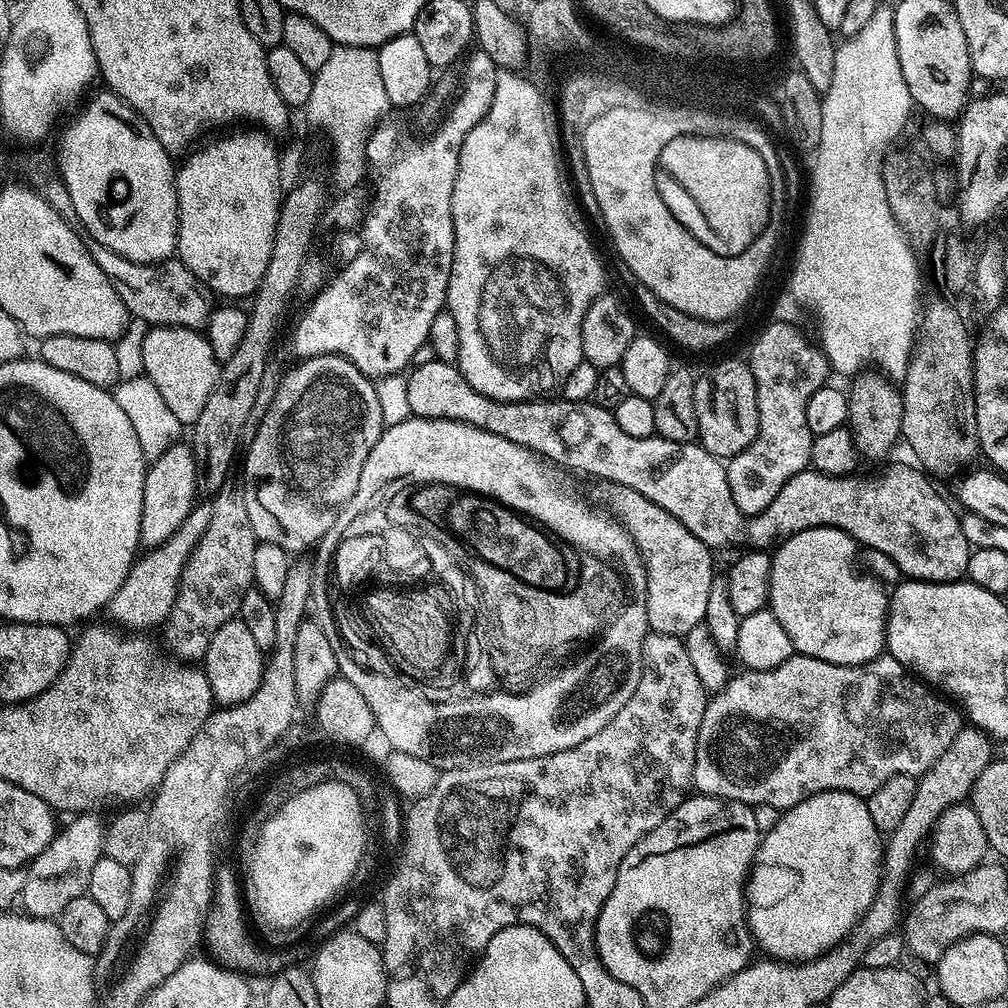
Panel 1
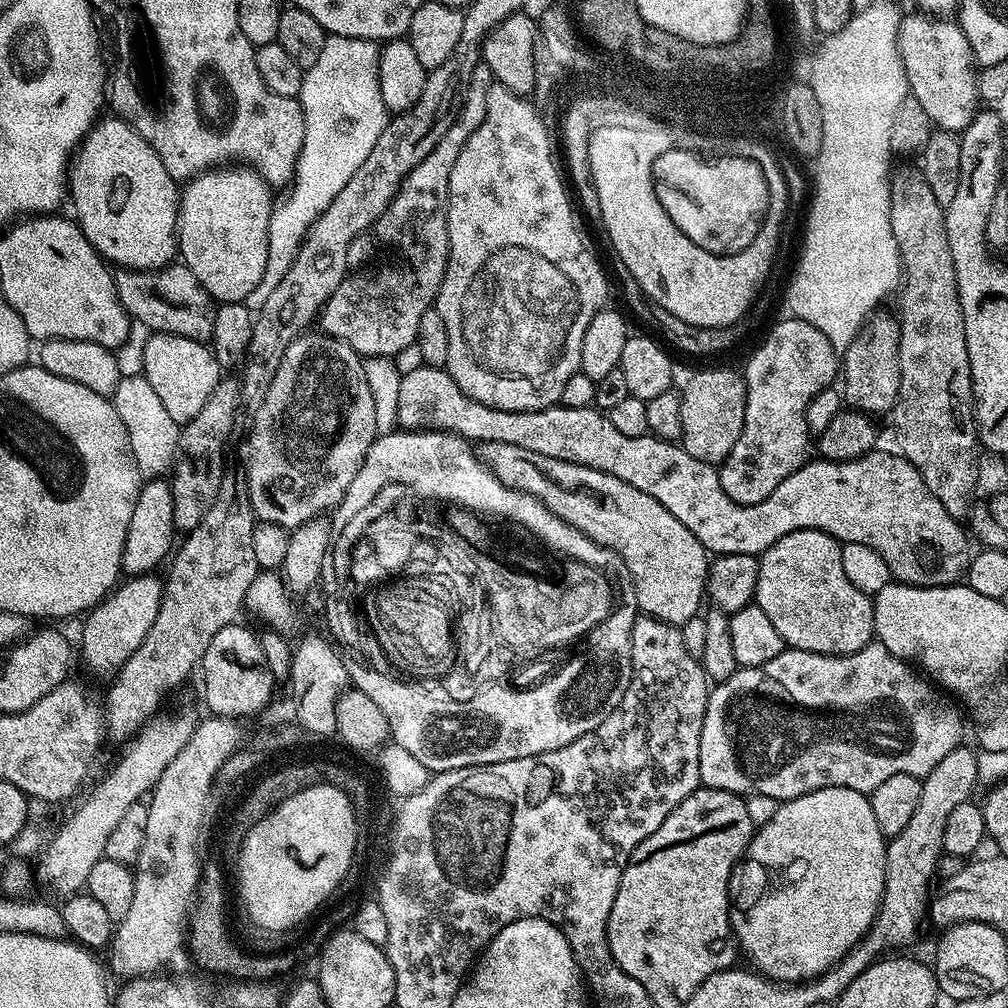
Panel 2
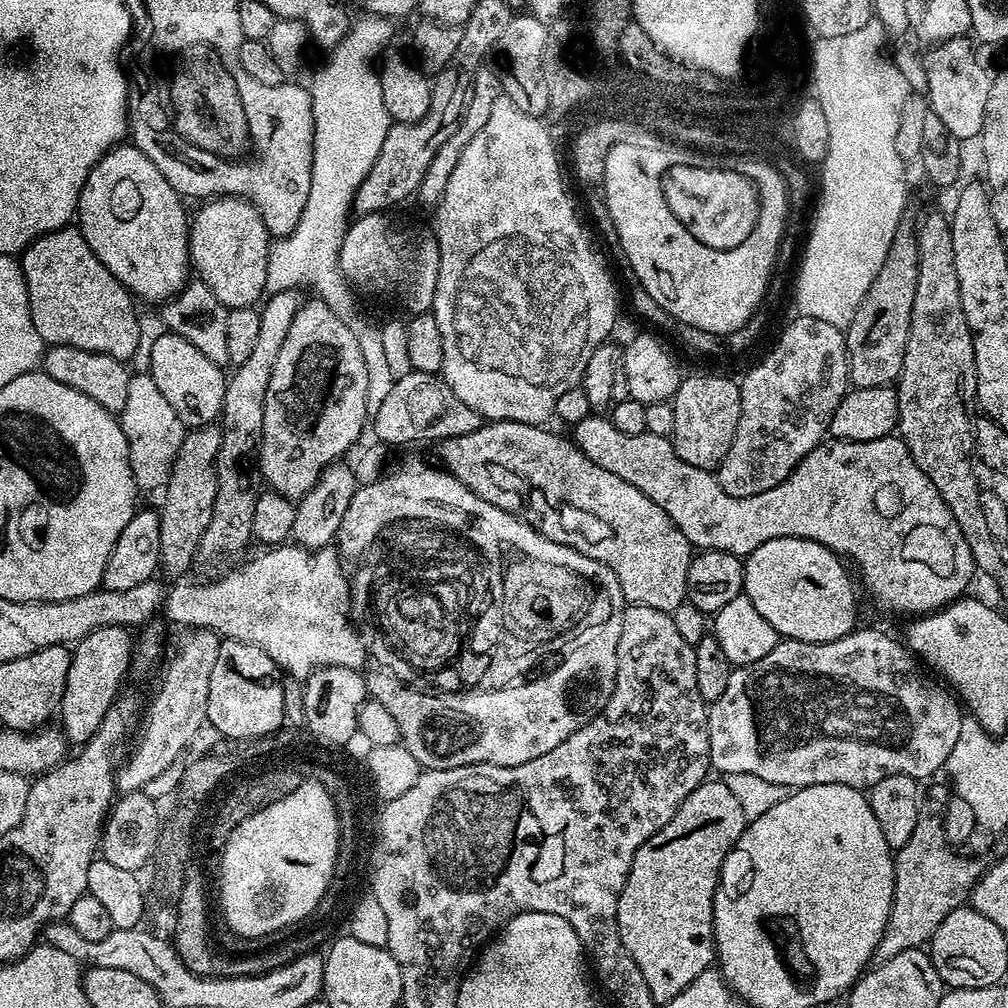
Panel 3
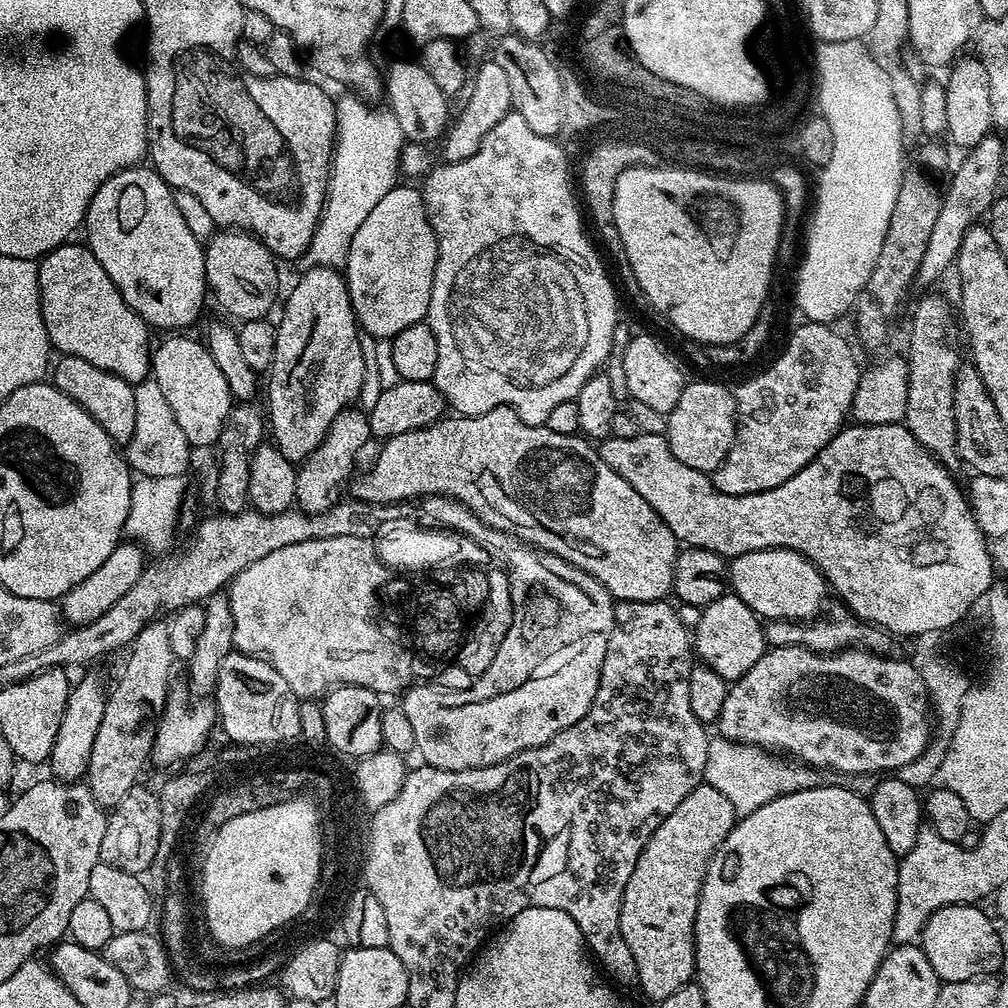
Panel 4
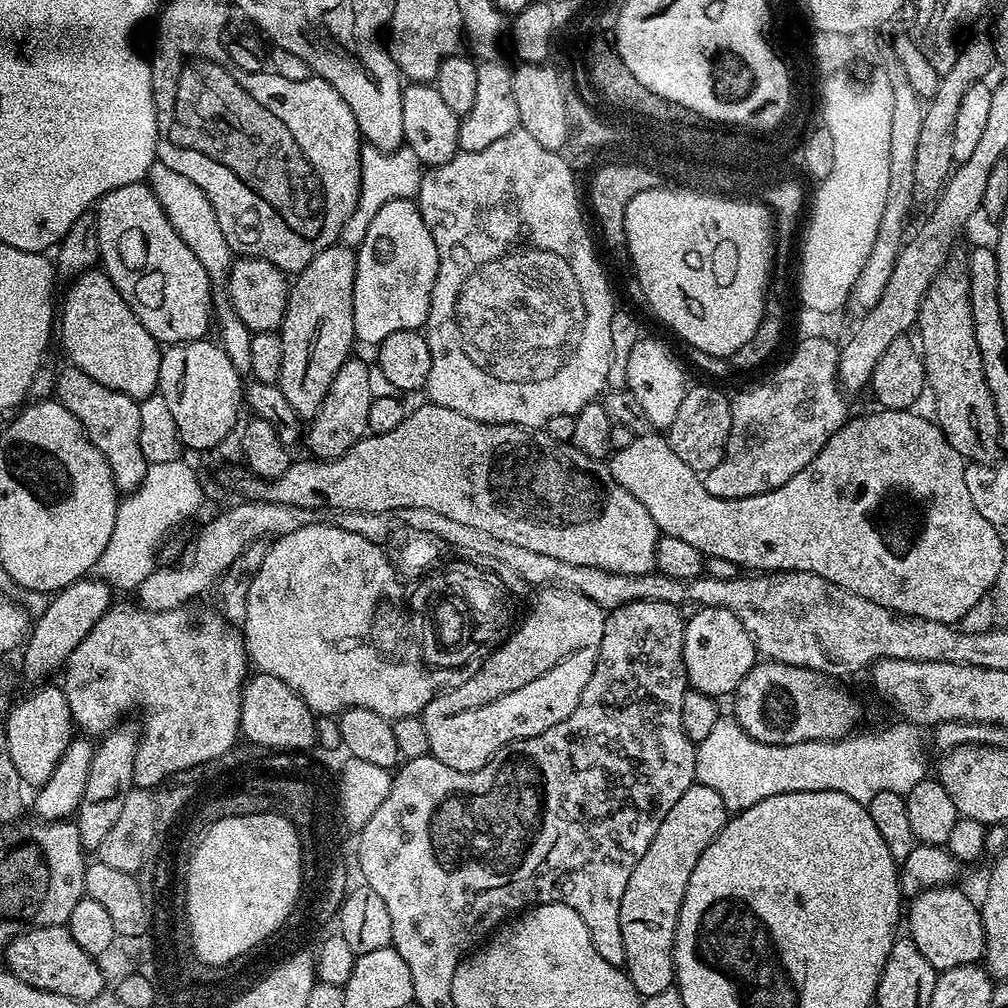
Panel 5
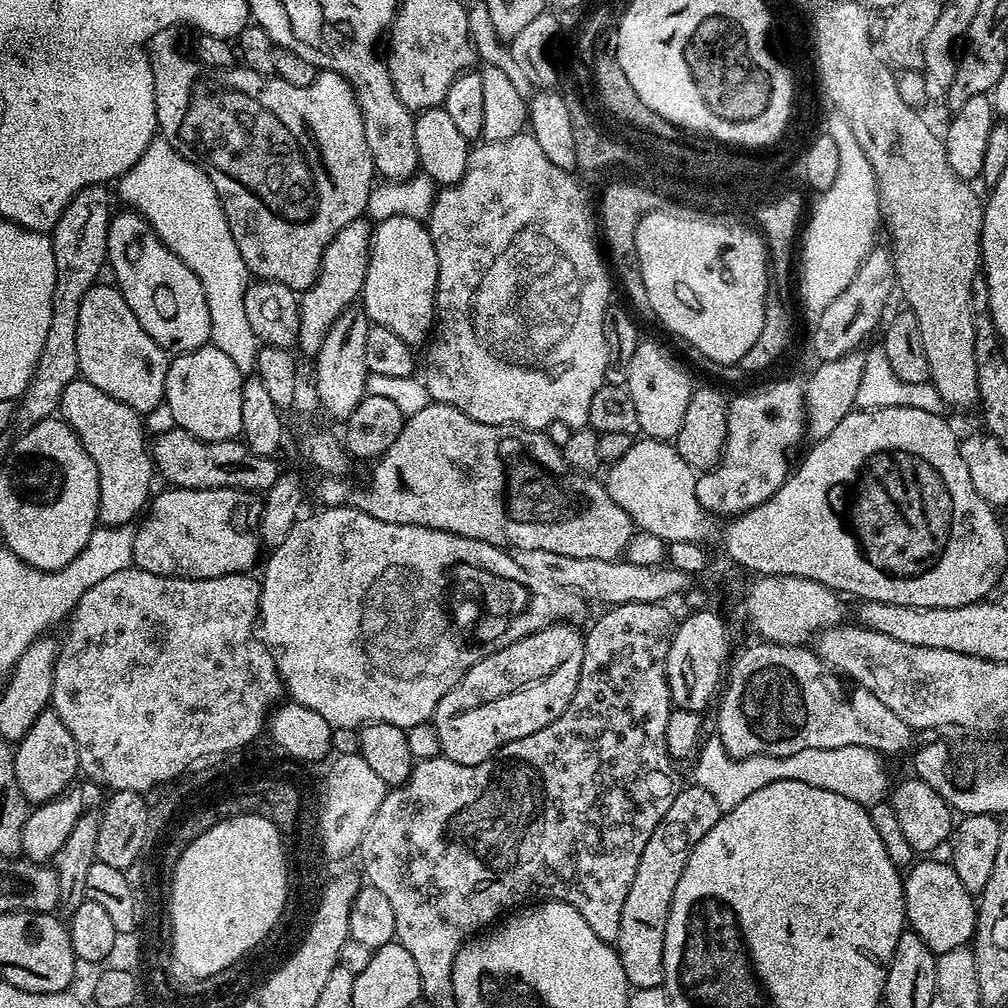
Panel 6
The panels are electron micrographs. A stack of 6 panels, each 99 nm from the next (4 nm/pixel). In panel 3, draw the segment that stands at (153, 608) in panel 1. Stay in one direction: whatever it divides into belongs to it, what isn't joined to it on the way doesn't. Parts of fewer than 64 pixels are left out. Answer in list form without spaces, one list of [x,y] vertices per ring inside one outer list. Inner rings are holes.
[[[106,626],[86,634],[86,638],[79,641],[71,649],[72,661],[70,662],[70,670],[66,674],[66,690],[62,694],[62,702],[60,703],[60,711],[58,713],[59,727],[62,729],[64,738],[69,745],[83,746],[87,744],[89,738],[98,730],[98,726],[102,726],[102,718],[106,718],[106,710],[110,710],[110,706],[117,696],[121,695],[120,679],[127,674],[128,668],[130,672],[130,669],[133,667],[133,643],[134,636],[129,629],[119,628],[118,626]]]

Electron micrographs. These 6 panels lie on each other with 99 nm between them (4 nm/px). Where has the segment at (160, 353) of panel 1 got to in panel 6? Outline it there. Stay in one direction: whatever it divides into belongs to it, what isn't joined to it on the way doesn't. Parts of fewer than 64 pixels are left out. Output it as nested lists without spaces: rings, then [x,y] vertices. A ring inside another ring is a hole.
[[[209,342],[203,348],[171,357],[164,403],[170,406],[176,427],[194,434],[199,440],[235,440],[242,430],[242,386],[245,379],[245,373],[234,366],[233,360]]]

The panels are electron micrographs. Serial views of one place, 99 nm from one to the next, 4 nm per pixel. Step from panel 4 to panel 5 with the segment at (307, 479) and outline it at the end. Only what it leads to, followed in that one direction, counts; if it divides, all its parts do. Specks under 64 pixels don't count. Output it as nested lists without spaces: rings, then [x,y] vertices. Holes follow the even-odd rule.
[[[350,358],[334,374],[334,382],[330,382],[326,398],[315,416],[311,417],[309,426],[306,428],[306,444],[313,457],[318,460],[333,460],[346,450],[350,450],[356,443],[369,435],[368,419],[370,418],[370,406],[373,402],[372,391],[370,390],[369,365],[363,364],[357,358]]]

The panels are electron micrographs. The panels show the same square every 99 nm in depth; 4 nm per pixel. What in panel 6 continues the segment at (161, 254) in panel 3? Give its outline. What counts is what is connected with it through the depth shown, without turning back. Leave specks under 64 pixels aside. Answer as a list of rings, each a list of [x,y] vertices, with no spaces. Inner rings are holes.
[[[131,210],[118,211],[111,217],[108,223],[108,255],[107,267],[111,270],[111,279],[115,287],[119,288],[122,298],[126,298],[126,306],[134,310],[134,318],[158,342],[165,353],[179,354],[181,352],[192,352],[196,348],[203,348],[212,339],[212,327],[210,326],[210,310],[206,306],[206,294],[202,294],[202,282],[178,258],[178,254],[171,252],[169,248],[156,237],[152,227],[144,221],[143,216]]]

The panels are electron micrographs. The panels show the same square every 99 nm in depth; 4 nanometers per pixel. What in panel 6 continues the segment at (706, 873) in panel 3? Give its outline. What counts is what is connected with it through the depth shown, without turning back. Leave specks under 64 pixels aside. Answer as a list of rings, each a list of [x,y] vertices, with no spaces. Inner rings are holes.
[[[695,782],[689,788],[681,787],[676,793],[674,802],[670,802],[670,810],[662,814],[662,822],[654,826],[654,834],[650,834],[650,842],[646,842],[646,850],[642,850],[642,858],[638,858],[638,871],[634,873],[634,882],[630,882],[630,894],[626,894],[626,902],[622,902],[622,922],[618,926],[618,938],[614,941],[616,953],[620,955],[622,970],[626,970],[626,978],[633,989],[658,988],[664,983],[664,943],[666,942],[666,922],[670,918],[670,906],[674,898],[674,890],[678,886],[678,878],[682,878],[682,870],[686,870],[686,862],[698,846],[698,842],[710,834],[710,826],[721,818],[718,802],[702,786]]]

